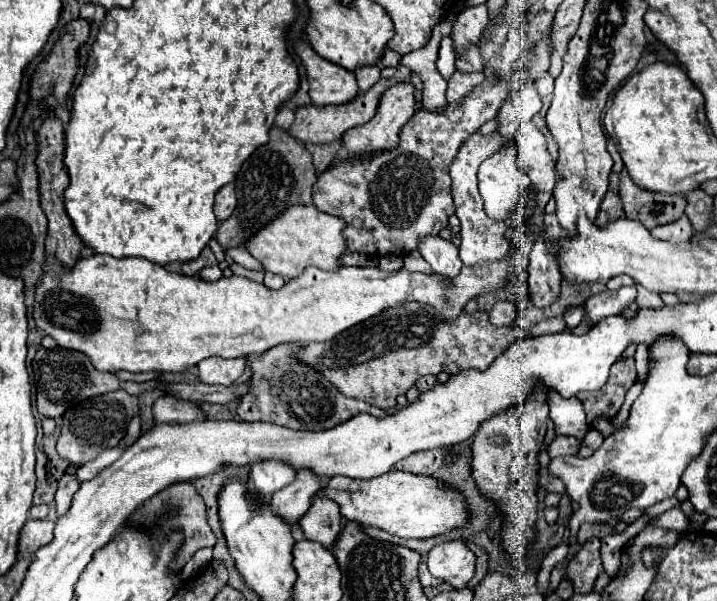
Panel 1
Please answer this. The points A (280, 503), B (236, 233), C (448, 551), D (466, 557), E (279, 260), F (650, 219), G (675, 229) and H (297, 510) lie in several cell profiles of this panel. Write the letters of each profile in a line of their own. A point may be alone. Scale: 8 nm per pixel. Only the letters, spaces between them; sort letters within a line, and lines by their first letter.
A H
B
C D
E
F
G

